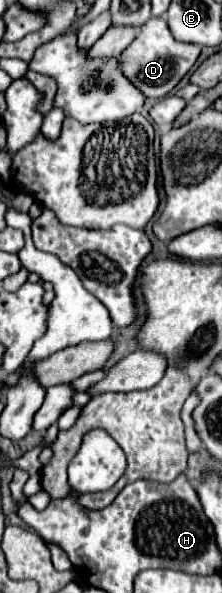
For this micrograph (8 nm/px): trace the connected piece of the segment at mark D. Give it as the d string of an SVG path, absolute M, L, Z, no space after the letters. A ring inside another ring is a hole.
M151 17L145 25L139 27L137 37L133 39L133 43L119 55L119 67L121 67L123 75L145 97L159 99L159 97L167 95L181 81L181 77L197 61L199 53L201 53L201 47L199 45L181 43L181 41L173 39L173 35L171 35L171 31L167 27L167 21L163 17Z

